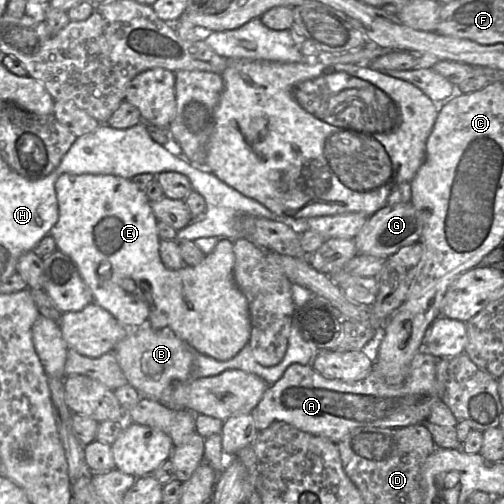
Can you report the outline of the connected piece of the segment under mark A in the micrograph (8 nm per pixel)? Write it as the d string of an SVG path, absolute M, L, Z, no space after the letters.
M420 350L411 361L407 378L397 386L387 384L374 366L364 379L345 382L325 378L310 365L294 363L280 380L265 391L251 414L258 431L282 421L335 444L358 427L398 428L422 424L432 405L440 399L437 361L435 356Z

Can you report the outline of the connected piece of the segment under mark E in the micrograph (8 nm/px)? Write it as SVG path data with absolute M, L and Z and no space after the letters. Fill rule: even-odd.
M64 173L55 183L55 191L59 218L50 235L55 240L56 249L75 263L93 296L93 302L111 313L121 325L129 330L148 325L152 311L162 311L168 318L168 331L196 352L218 361L232 359L248 344L251 333L250 310L247 298L234 279L233 240L219 239L213 251L205 255L199 264L171 270L160 259L161 239L151 202L131 179L104 174ZM142 282L147 282L148 291L141 288Z

